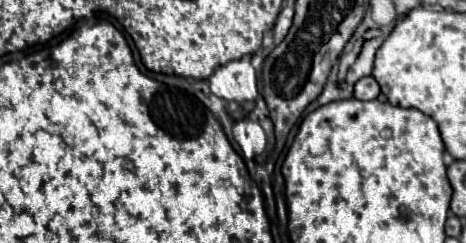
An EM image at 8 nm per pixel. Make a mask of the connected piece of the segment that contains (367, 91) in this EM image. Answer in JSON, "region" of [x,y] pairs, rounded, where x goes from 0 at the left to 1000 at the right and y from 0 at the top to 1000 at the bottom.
{"region":[[[788,313],[788,321],[775,321],[766,346],[762,346],[762,403],[766,412],[800,412],[813,395],[813,346],[800,313]]]}

